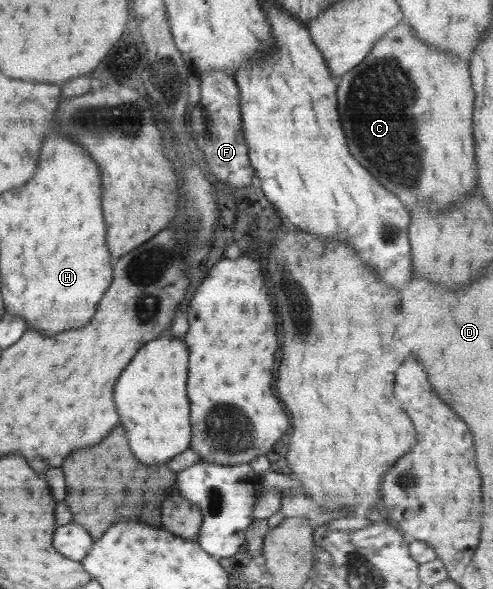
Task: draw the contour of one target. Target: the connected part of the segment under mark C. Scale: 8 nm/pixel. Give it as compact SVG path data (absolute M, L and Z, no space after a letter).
M399 23L375 42L373 50L353 71L337 80L338 113L351 155L409 211L419 199L433 199L439 201L435 207L447 207L477 185L473 151L475 92L469 66L470 60L429 47L415 37L409 25Z

